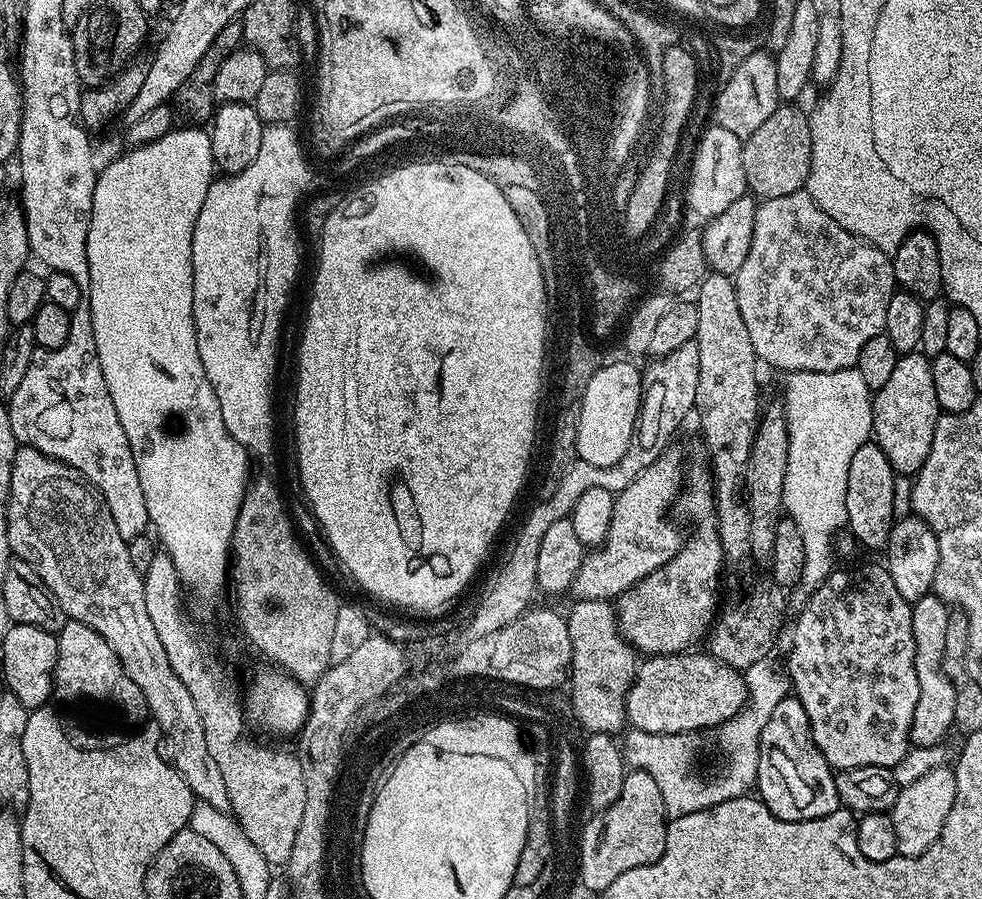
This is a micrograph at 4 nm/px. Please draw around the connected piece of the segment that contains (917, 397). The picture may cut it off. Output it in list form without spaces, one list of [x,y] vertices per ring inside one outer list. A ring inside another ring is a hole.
[[[923,352],[903,353],[897,359],[894,371],[890,374],[890,382],[886,386],[875,389],[872,398],[872,436],[874,443],[886,454],[890,466],[901,477],[915,477],[920,467],[926,462],[930,454],[930,442],[934,442],[934,426],[942,415],[938,406],[938,398],[934,395],[934,374],[932,373],[932,361]]]

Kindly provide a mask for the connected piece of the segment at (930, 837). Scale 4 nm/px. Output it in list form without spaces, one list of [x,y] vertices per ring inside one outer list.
[[[951,767],[931,768],[922,778],[903,785],[897,791],[896,801],[890,813],[894,822],[894,834],[898,834],[898,853],[902,856],[917,856],[930,850],[932,843],[942,834],[946,814],[954,806],[956,773]]]

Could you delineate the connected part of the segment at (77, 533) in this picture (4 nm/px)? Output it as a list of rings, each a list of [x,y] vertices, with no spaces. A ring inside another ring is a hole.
[[[23,446],[16,449],[10,490],[8,533],[13,557],[34,566],[38,578],[46,582],[70,620],[90,626],[110,642],[110,650],[118,654],[126,674],[146,697],[148,715],[156,719],[168,743],[170,763],[183,778],[184,786],[199,803],[228,812],[230,794],[226,794],[222,770],[206,747],[198,706],[194,706],[190,690],[182,686],[182,678],[174,674],[154,622],[150,622],[144,577],[134,570],[128,541],[118,534],[114,514],[110,514],[102,494],[70,465]]]

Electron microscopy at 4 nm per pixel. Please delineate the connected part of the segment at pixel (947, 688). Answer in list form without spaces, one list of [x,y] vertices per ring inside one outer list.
[[[934,594],[918,598],[912,604],[912,637],[914,638],[914,670],[918,674],[918,706],[914,706],[914,722],[910,740],[917,748],[935,748],[940,739],[954,728],[954,686],[942,666],[942,654],[946,648],[946,622],[950,608]]]

